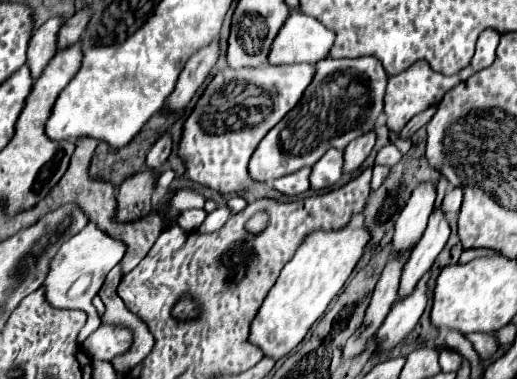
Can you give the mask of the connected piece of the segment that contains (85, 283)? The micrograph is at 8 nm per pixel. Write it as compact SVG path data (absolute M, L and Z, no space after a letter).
M88 223L78 235L74 235L70 241L66 241L56 257L50 263L50 273L44 283L46 299L50 305L60 309L82 309L88 315L88 326L84 326L78 335L78 344L93 333L101 324L96 307L92 305L92 299L100 291L106 275L112 267L116 267L126 253L126 243L118 239L110 239L108 233L98 229L94 223Z

